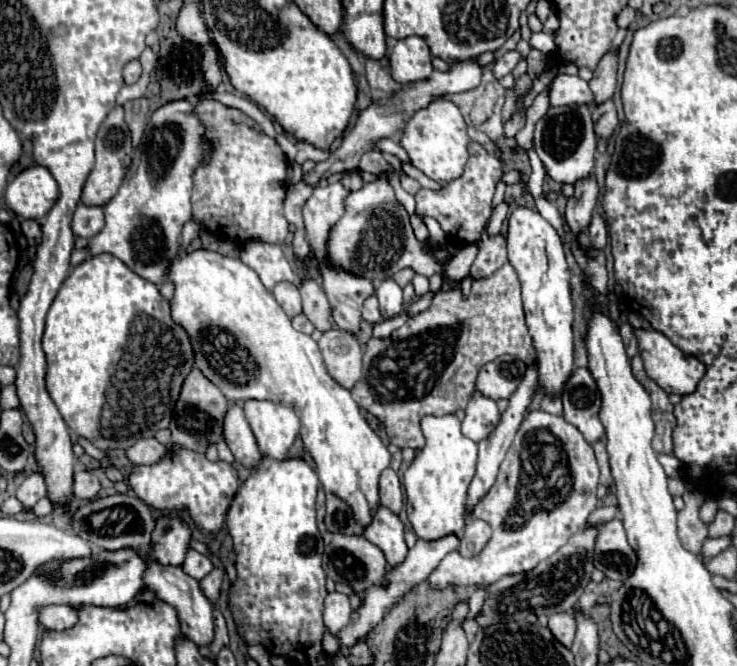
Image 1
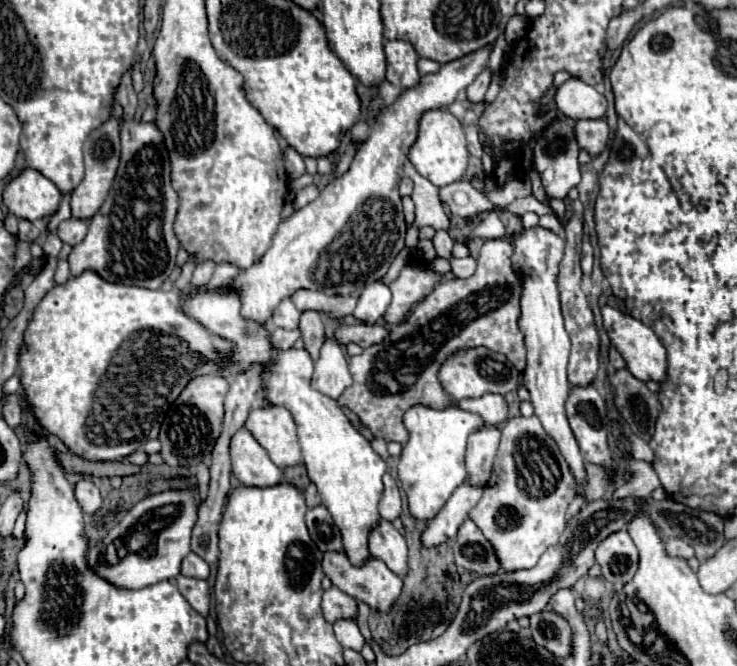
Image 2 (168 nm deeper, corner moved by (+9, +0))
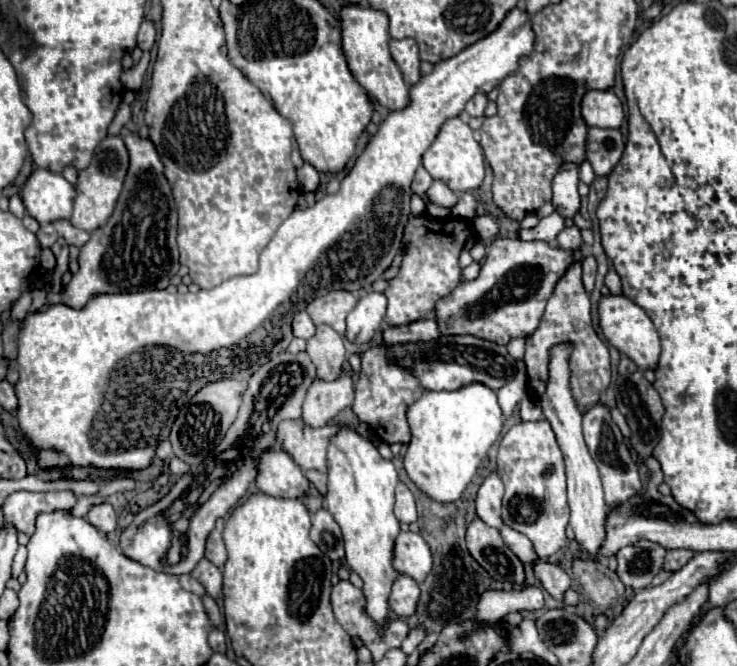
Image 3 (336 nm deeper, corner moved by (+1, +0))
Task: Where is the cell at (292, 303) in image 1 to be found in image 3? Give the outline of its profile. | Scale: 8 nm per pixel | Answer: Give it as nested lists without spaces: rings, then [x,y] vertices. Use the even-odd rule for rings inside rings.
[[[307,312],[295,314],[295,318],[293,318],[293,334],[299,336],[299,338],[305,338],[305,340],[309,340],[311,336],[315,336],[315,324],[309,318]]]

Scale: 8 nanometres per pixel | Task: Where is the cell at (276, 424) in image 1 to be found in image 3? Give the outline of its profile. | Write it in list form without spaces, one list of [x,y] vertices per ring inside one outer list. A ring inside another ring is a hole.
[[[301,418],[283,420],[279,424],[277,440],[303,470],[315,468],[319,472],[327,472],[327,446],[337,432],[339,428],[335,424],[309,428]]]

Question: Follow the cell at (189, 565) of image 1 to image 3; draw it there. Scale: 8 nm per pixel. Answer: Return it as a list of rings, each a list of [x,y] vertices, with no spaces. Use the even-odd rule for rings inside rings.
[[[203,558],[203,560],[193,568],[191,576],[197,578],[197,580],[205,586],[207,594],[209,594],[213,600],[219,598],[219,594],[221,594],[221,570],[219,570],[215,564],[211,564],[207,558]]]

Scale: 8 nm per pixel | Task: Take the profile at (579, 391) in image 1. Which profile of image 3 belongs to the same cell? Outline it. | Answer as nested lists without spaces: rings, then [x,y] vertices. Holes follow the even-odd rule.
[[[595,404],[587,410],[587,414],[583,416],[583,436],[585,436],[585,442],[587,442],[589,454],[593,456],[595,464],[599,468],[603,488],[605,488],[605,502],[609,504],[609,508],[615,508],[617,504],[623,504],[631,496],[639,494],[641,488],[643,488],[639,468],[629,454],[629,448],[625,444],[625,438],[623,438],[619,426],[611,420],[611,414],[609,414],[607,406]]]

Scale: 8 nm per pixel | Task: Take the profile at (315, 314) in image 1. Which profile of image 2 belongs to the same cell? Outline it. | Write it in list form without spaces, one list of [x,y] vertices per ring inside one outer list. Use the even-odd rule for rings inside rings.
[[[305,310],[301,312],[301,338],[305,342],[305,350],[313,356],[313,360],[317,360],[319,356],[319,348],[325,340],[325,330],[323,330],[323,322],[317,310]]]

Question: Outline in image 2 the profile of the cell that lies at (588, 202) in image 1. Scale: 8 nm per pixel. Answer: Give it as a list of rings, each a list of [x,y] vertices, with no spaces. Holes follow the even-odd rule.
[[[573,212],[565,222],[565,256],[559,264],[559,292],[561,292],[561,310],[565,318],[565,328],[571,336],[571,358],[569,358],[569,382],[575,386],[587,386],[595,380],[599,368],[599,336],[593,322],[593,312],[587,304],[587,296],[581,290],[581,238],[583,224],[581,218]]]

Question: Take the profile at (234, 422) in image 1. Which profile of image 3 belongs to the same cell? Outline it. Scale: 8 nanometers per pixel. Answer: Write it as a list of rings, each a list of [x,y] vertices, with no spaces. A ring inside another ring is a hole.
[[[265,450],[257,464],[257,488],[273,498],[301,498],[309,492],[309,480],[283,450]]]

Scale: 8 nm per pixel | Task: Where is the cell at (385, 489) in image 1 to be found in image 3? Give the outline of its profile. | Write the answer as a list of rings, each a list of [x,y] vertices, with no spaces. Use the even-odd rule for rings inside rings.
[[[399,482],[397,486],[397,502],[395,502],[395,516],[399,522],[411,524],[417,520],[417,510],[415,510],[415,498],[411,490]]]

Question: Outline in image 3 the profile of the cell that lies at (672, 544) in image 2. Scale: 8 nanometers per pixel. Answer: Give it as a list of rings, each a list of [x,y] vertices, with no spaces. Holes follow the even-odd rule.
[[[667,550],[663,568],[669,572],[677,572],[687,564],[687,560],[691,560],[693,554],[695,554],[693,550]]]

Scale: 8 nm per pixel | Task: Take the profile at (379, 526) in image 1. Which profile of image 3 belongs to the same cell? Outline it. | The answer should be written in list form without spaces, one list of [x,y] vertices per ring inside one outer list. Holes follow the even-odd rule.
[[[401,532],[395,544],[393,564],[401,574],[407,574],[417,584],[421,584],[429,576],[431,566],[433,566],[429,544],[423,540],[421,534]]]

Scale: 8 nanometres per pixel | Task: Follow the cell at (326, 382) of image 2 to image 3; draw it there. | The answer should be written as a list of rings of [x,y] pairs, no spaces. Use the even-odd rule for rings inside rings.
[[[343,372],[333,382],[315,380],[307,390],[307,398],[303,404],[303,422],[311,428],[329,424],[337,412],[353,404],[353,396],[353,380],[347,372]]]

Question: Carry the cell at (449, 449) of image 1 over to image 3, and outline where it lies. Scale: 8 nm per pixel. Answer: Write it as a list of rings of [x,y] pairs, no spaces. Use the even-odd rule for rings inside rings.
[[[467,384],[465,388],[453,392],[425,392],[407,408],[407,422],[411,426],[411,442],[405,454],[405,470],[427,496],[445,504],[455,502],[475,476],[481,460],[487,456],[491,444],[501,434],[503,412],[493,388],[485,388],[485,384]]]

